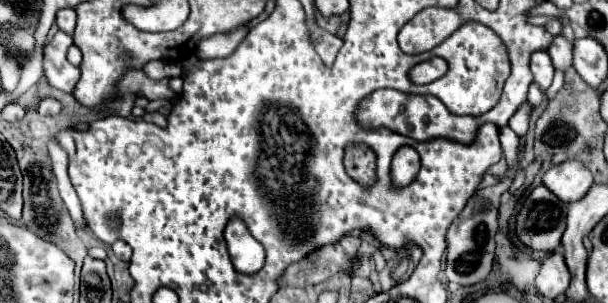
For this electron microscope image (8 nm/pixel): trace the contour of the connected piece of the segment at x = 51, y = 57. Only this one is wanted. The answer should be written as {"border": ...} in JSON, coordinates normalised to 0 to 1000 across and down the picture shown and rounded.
{"border":[[[94,102],[87,122],[87,142],[74,155],[74,201],[71,201],[81,274],[90,294],[100,294],[107,307],[117,307],[123,294],[133,248],[133,234],[107,195],[110,162],[117,149],[120,149],[117,116],[110,116],[107,102]]]}

